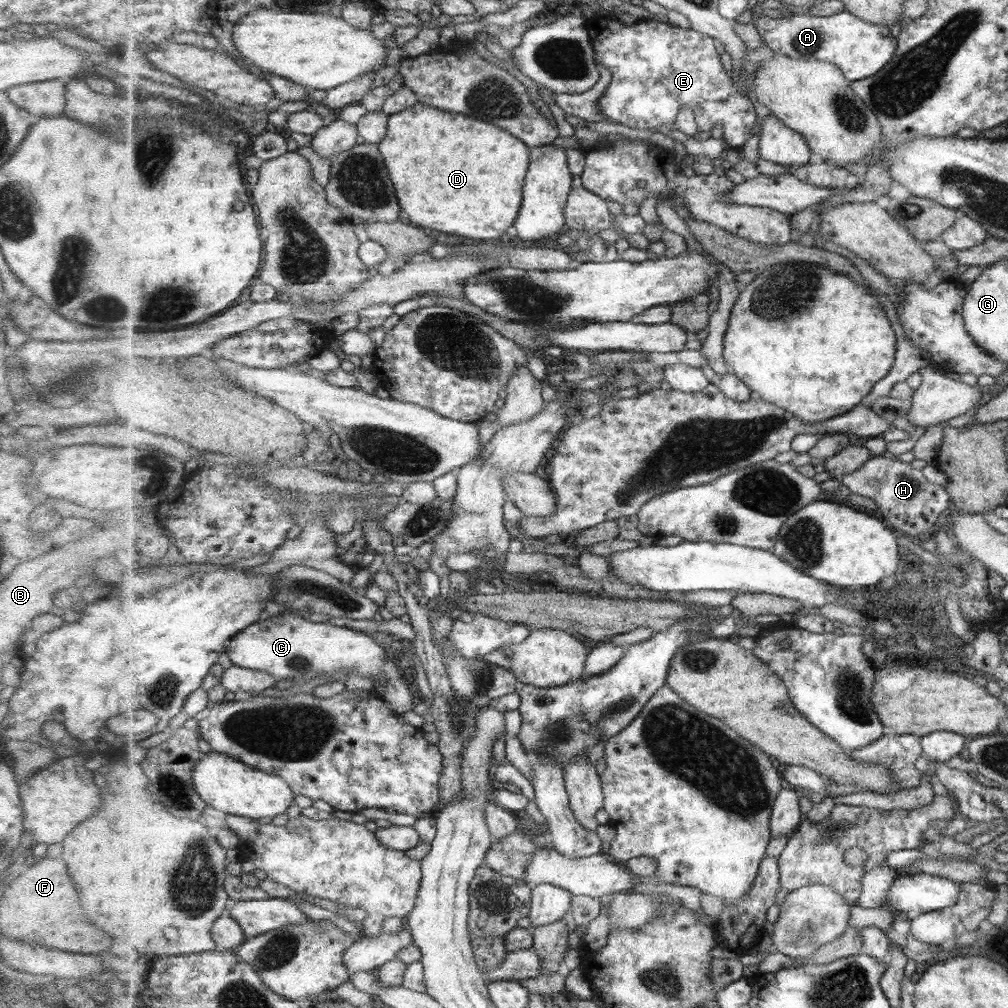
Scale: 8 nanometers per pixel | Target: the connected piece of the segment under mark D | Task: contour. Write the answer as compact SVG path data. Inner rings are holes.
M421 102L389 115L387 134L379 144L379 151L383 153L401 209L413 225L475 240L493 240L501 238L515 224L523 207L531 147L514 133L489 122Z

